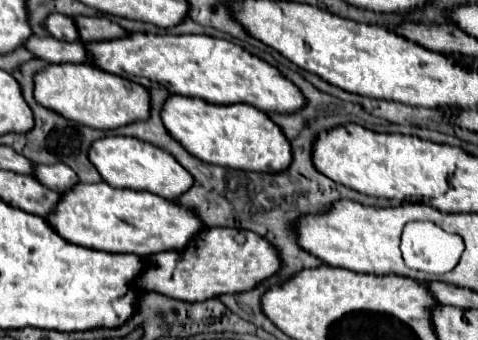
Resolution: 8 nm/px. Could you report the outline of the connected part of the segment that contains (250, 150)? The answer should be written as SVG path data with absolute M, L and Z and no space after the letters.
M173 94L165 102L161 118L169 134L179 140L187 152L207 164L217 164L233 170L283 172L293 160L291 144L285 138L281 126L275 124L269 114L247 104L215 106L205 100Z

